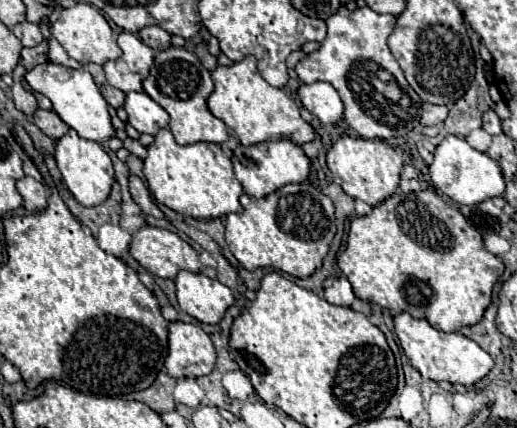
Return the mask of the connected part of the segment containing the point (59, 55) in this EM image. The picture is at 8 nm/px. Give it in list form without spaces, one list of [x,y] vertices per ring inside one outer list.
[[[49,38],[47,58],[49,58],[49,62],[61,64],[61,66],[67,66],[67,68],[75,68],[75,70],[81,70],[81,68],[83,68],[83,64],[79,64],[77,60],[73,60],[73,58],[69,58],[69,56],[65,54],[65,50],[61,48],[61,44],[59,44],[55,38]]]

